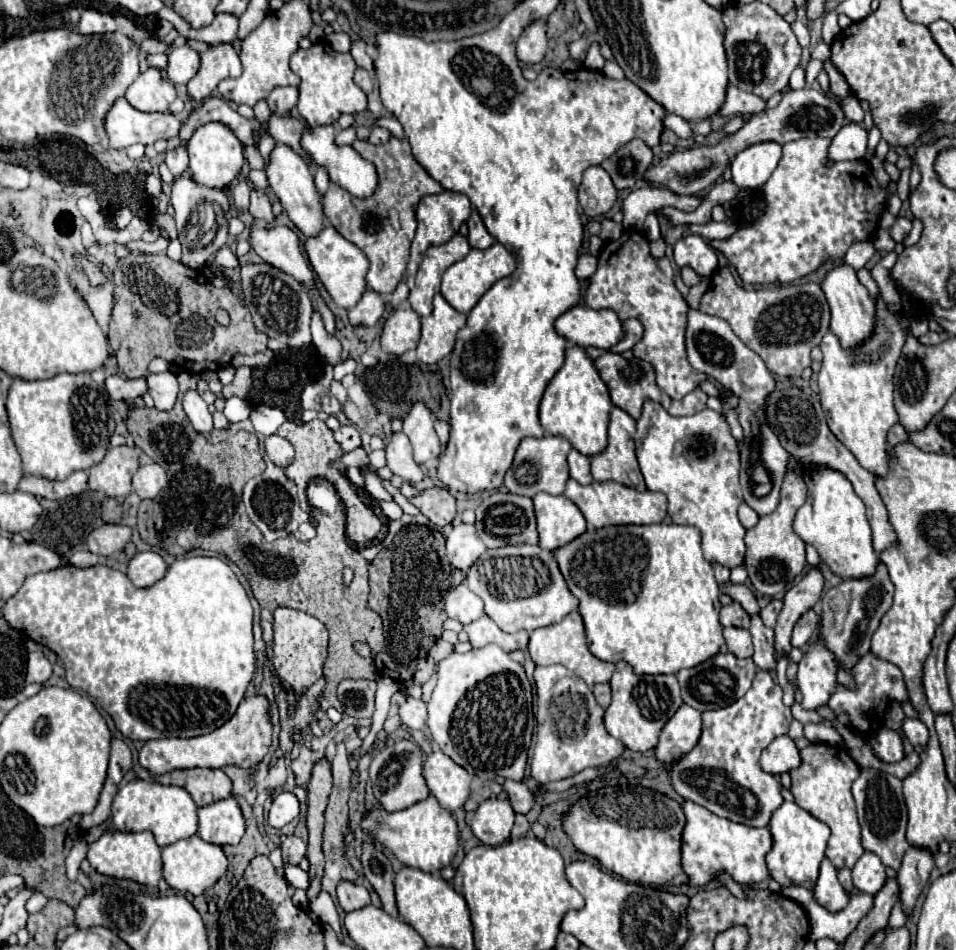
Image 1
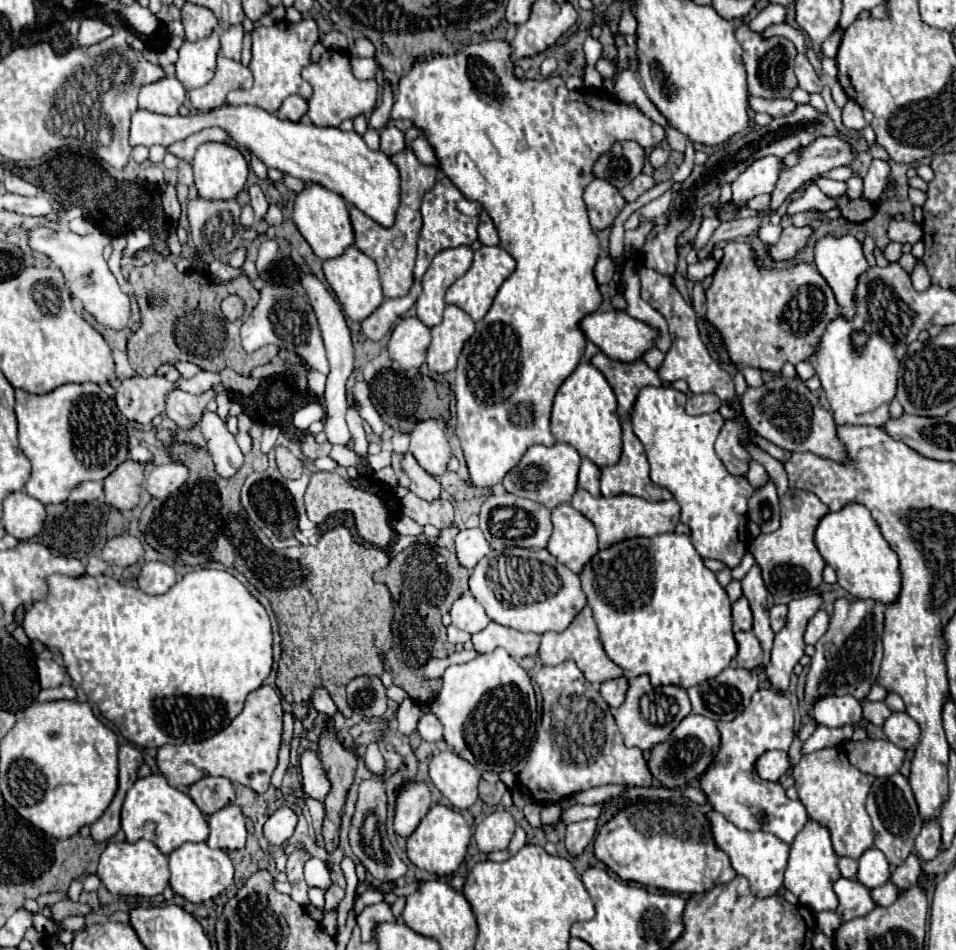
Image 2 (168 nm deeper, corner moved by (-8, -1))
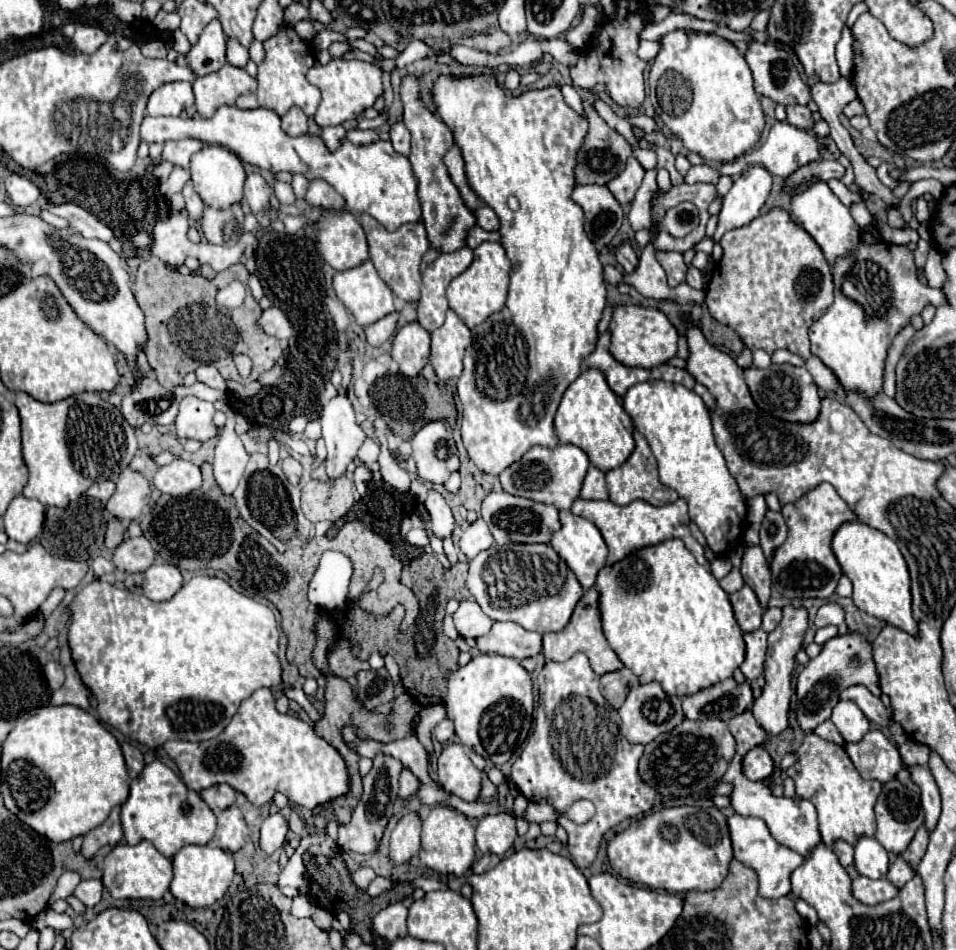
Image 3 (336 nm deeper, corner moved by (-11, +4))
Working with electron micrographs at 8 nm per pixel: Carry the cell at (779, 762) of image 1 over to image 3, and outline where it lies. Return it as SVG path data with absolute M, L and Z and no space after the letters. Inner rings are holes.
M753 748L743 758L743 772L749 780L765 780L771 778L775 772L775 762L763 748Z

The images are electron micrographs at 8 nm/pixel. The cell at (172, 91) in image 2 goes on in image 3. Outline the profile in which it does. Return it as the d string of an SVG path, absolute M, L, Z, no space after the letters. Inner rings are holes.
M189 82L163 84L149 96L147 114L151 116L179 116L185 108L193 106L193 90Z

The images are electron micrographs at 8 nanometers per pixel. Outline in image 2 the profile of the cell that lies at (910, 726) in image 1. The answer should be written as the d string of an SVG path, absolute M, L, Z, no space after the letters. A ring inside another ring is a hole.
M892 713L884 721L882 731L900 749L914 749L918 743L918 725L908 713Z

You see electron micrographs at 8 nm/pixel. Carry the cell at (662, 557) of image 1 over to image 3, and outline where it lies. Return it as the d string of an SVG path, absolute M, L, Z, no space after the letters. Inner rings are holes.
M671 538L661 544L635 550L611 566L603 566L597 574L595 588L599 590L599 612L605 638L613 644L619 660L639 678L641 684L657 680L667 694L685 698L733 676L733 670L743 664L745 642L735 620L729 594L705 566L697 564L683 540Z

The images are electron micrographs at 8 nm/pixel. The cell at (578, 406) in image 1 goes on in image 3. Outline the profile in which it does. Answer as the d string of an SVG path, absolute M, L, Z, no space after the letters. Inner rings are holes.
M595 368L583 370L565 390L555 414L555 432L559 442L575 444L587 452L589 462L603 472L621 466L635 448L631 436L633 422L623 410L619 396L615 396L615 392L609 388L603 372L597 372Z

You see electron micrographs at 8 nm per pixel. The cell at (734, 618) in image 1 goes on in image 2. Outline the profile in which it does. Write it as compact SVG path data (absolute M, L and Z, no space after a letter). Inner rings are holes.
M740 597L732 603L732 621L734 631L752 631L752 611L746 597Z

